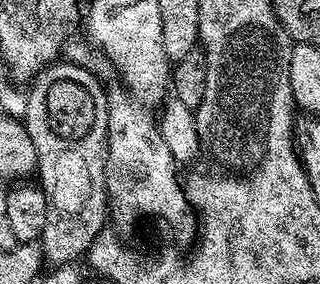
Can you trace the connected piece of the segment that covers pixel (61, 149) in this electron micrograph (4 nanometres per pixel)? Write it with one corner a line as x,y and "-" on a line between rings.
55,62
38,73
32,82
34,86
27,93
24,123
37,148
36,176
48,202
48,222
44,222
40,243
45,263
50,266
73,264
78,260
77,256
85,257
94,239
108,224
106,140
109,95
90,70
83,65

